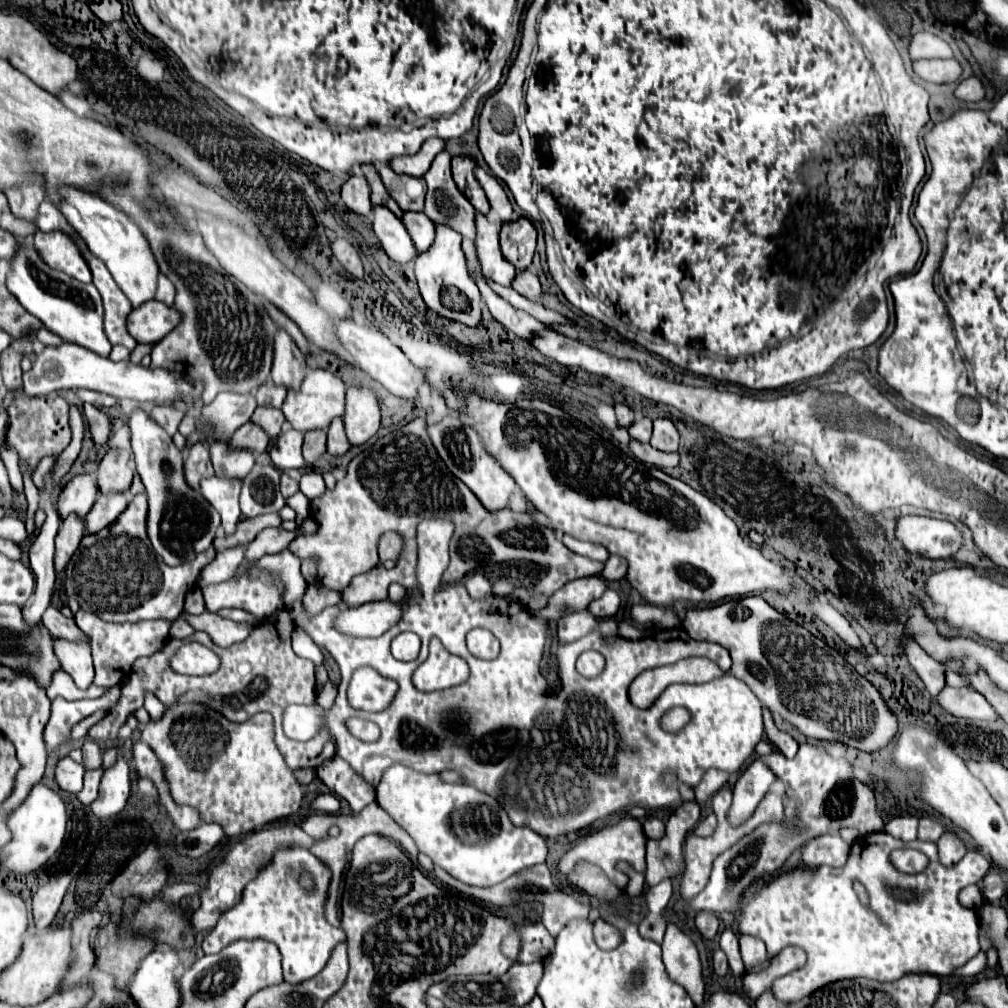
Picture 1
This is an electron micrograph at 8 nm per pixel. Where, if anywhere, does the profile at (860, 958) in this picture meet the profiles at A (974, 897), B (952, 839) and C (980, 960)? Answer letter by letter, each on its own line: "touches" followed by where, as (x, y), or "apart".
A: touches (959, 898)
B: touches (948, 865)
C: touches (965, 962)

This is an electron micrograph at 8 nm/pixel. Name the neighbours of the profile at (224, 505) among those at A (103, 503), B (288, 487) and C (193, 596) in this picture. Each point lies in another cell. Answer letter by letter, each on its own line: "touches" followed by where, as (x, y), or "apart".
A: apart
B: apart
C: apart

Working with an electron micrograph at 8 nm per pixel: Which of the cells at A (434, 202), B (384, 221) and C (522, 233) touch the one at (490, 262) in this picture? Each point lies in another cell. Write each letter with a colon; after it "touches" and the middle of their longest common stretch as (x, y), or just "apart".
A: touches (475, 227)
B: apart
C: touches (501, 250)

